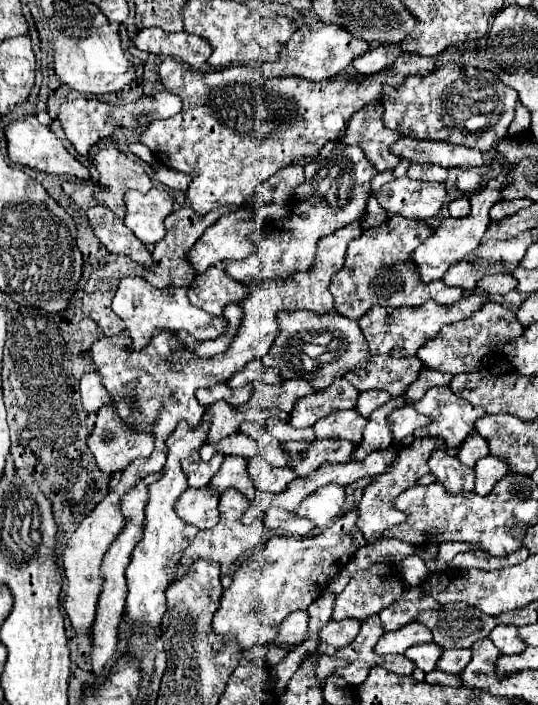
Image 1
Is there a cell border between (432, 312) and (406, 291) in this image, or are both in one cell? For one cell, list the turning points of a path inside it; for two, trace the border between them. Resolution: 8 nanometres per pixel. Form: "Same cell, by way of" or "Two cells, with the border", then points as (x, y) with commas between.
Two cells, with the border (358, 322), (376, 305), (393, 308), (405, 306), (419, 307), (428, 301), (433, 301), (440, 305), (453, 305), (464, 296)

